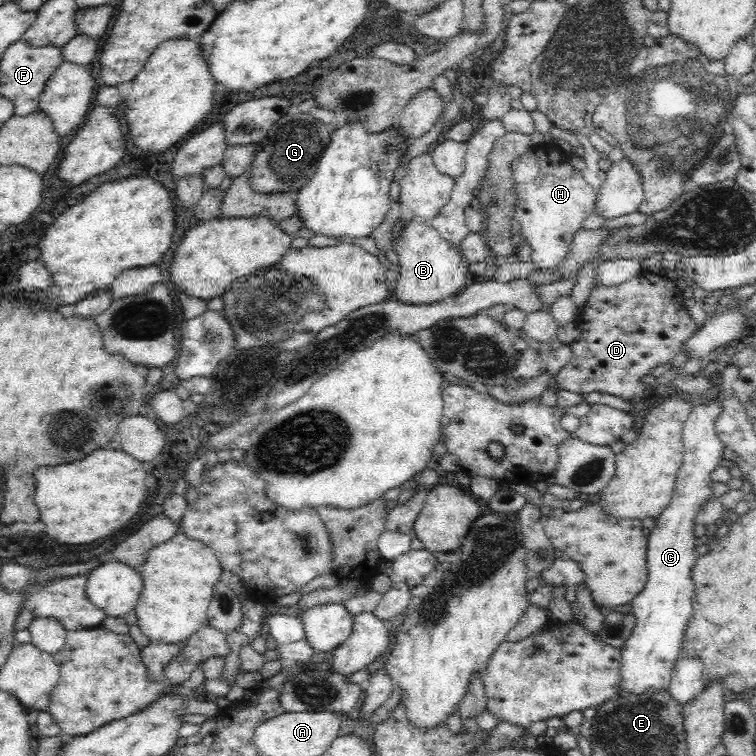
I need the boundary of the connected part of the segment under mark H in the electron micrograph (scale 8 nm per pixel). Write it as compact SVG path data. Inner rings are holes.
M545 144L533 146L526 152L520 153L509 164L509 175L512 177L512 191L514 191L514 202L509 216L511 224L520 224L521 235L526 244L530 246L531 260L540 269L553 270L555 266L564 260L564 255L572 242L574 235L582 228L582 222L587 216L592 216L595 211L595 192L588 185L582 171L570 165L571 154L566 146Z

